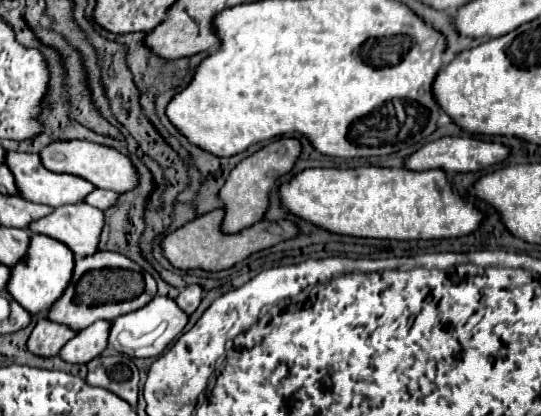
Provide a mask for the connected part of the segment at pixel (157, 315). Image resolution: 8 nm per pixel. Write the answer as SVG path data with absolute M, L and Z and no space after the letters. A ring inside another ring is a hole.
M156 296L156 298L154 298L150 304L146 304L142 310L136 310L136 312L130 312L130 314L124 314L124 316L118 316L118 318L112 322L108 342L110 342L112 348L116 348L118 352L128 354L128 356L142 356L142 358L148 358L148 356L160 356L162 350L164 350L164 348L166 348L166 346L168 346L168 344L170 344L170 342L184 330L186 324L188 324L188 314L186 314L184 310L180 310L180 306L176 304L176 300L172 300L172 298L168 298L168 296ZM160 326L164 326L164 330L162 330ZM124 330L126 330L126 332L132 332L134 336L142 336L142 334L146 334L146 332L156 332L156 330L160 330L162 336L156 338L150 346L132 350L132 348L122 346L120 340L118 340L120 332L124 332Z

